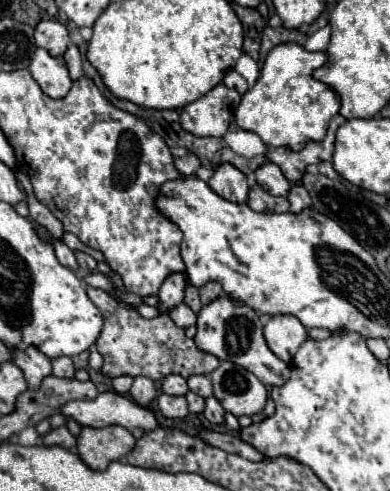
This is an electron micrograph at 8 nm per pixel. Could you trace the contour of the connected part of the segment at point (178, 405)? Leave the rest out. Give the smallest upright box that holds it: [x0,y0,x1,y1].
[157,393,189,419]

